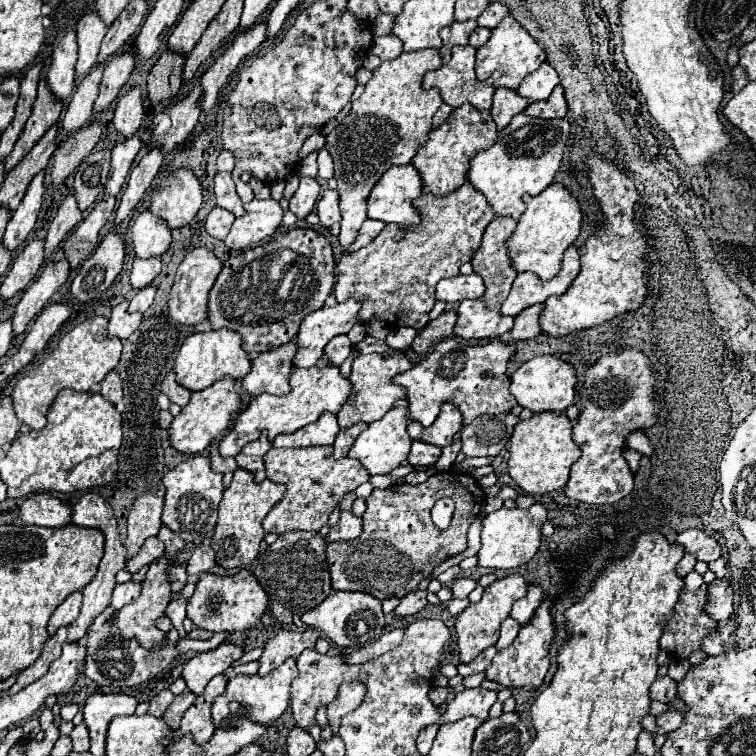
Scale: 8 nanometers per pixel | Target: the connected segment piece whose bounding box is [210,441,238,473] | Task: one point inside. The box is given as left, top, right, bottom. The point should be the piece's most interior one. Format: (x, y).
(220, 465)

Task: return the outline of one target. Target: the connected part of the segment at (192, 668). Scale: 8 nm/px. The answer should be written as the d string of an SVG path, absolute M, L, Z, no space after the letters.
M228 641L220 643L216 649L210 649L210 651L204 651L204 653L198 653L194 655L184 671L182 671L182 677L188 685L188 689L196 695L204 693L204 687L208 685L208 681L218 675L218 673L226 673L230 663L240 659L244 655L242 647L238 645L232 645Z

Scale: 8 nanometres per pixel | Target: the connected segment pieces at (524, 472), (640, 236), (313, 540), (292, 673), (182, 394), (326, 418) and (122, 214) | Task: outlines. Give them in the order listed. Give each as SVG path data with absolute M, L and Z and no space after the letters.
M534 413L530 419L514 427L510 439L508 473L516 485L528 495L544 495L558 491L568 483L570 467L580 457L580 447L572 441L572 423L564 413Z
M598 155L586 159L590 183L594 187L596 199L602 203L604 225L602 229L588 237L582 247L582 269L574 283L560 297L550 297L540 319L544 333L552 337L562 337L592 325L600 325L620 313L636 309L646 295L646 233L634 221L636 197L638 191L634 181L620 171L610 161L604 161Z
M288 531L268 545L264 553L250 565L252 573L270 597L270 611L282 623L292 623L294 615L302 615L314 609L324 597L330 595L330 571L326 561L326 541L320 533Z
M290 657L280 667L270 671L266 677L260 677L260 675L236 675L236 677L232 677L228 681L228 685L226 685L226 691L212 705L214 723L220 725L222 721L232 719L230 717L230 701L240 701L242 705L250 707L254 721L258 721L258 723L274 723L286 711L286 707L290 703L290 687L292 687L292 681L296 679L296 673L298 673L296 659Z
M168 373L168 377L164 379L164 383L162 383L162 393L166 393L166 395L170 397L170 401L176 403L176 405L180 405L180 407L188 405L190 395L192 395L186 387L182 387L180 383L176 383L174 373Z
M324 413L320 421L314 421L312 425L306 425L298 429L296 433L280 433L272 441L274 447L310 447L310 445L332 445L340 427L336 421L336 415Z
M152 149L130 171L128 183L126 183L126 189L124 189L124 195L120 199L120 207L116 211L114 225L120 225L128 217L128 213L138 205L138 201L142 199L142 195L150 187L152 179L156 177L160 165L162 165L162 153L160 153L160 149Z

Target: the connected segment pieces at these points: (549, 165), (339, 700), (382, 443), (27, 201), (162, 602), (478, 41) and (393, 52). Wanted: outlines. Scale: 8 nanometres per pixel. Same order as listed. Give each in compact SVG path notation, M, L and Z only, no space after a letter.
M520 113L504 131L500 131L500 139L488 151L482 151L472 159L468 179L474 189L484 193L496 215L518 219L520 213L524 213L526 205L522 201L522 195L538 195L554 181L556 173L560 171L568 139L568 119L536 119Z
M344 683L340 687L340 695L328 705L328 721L332 727L332 735L338 735L340 719L362 703L364 693L366 693L366 687L362 683Z
M394 407L390 409L380 421L376 423L370 423L366 431L362 431L358 435L358 439L354 441L348 457L354 457L358 459L366 471L370 475L386 475L390 473L394 467L398 467L406 457L408 457L408 449L410 449L410 443L412 439L408 437L408 409L406 407Z
M38 173L32 179L20 207L12 213L12 217L8 221L8 227L6 227L6 233L2 239L4 249L14 253L26 241L28 233L36 225L36 217L38 217L38 211L42 205L42 195L44 195L44 173Z
M162 555L160 559L156 559L150 567L148 567L148 573L146 573L146 581L142 583L142 595L126 605L124 609L116 611L114 617L112 617L112 625L116 625L116 629L120 631L122 639L128 641L128 639L136 639L144 649L152 651L152 649L160 649L160 645L166 645L168 643L168 635L160 629L156 629L156 621L164 615L168 603L170 603L170 581L168 581L168 569L172 567L172 563Z
M478 27L478 29L470 35L470 45L476 47L476 49L482 47L482 45L490 39L490 33L492 33L492 31L490 31L488 27Z
M394 35L374 37L374 43L372 43L370 53L378 55L382 61L384 61L384 59L396 59L396 57L402 53L402 41L396 39Z

